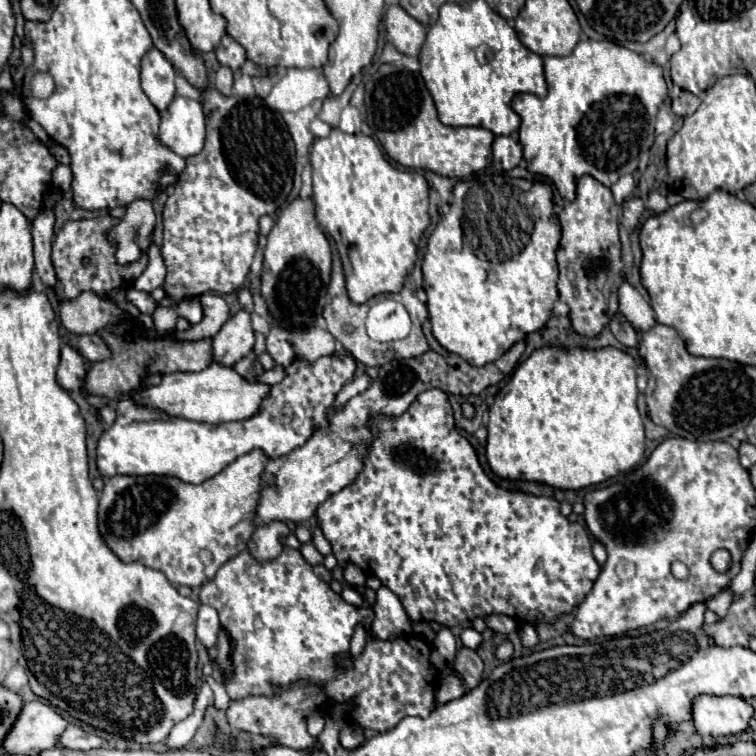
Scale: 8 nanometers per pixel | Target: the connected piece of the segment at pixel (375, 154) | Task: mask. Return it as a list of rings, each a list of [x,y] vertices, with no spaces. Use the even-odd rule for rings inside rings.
[[[334,128],[330,136],[318,138],[312,144],[312,178],[314,178],[314,204],[316,220],[328,232],[338,248],[348,298],[354,304],[364,304],[378,294],[394,294],[404,286],[404,278],[412,272],[416,262],[416,244],[430,224],[428,192],[430,186],[418,172],[400,170],[388,164],[378,144],[366,134],[344,134]]]

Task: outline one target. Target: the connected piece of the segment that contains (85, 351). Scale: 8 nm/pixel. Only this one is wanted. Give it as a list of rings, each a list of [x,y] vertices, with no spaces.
[[[68,334],[64,338],[66,344],[74,344],[74,348],[80,350],[80,354],[84,358],[88,358],[90,362],[100,362],[100,360],[108,360],[108,356],[112,356],[112,352],[108,352],[108,344],[104,344],[104,340],[100,340],[98,334],[90,334],[90,336],[76,336],[76,334]]]

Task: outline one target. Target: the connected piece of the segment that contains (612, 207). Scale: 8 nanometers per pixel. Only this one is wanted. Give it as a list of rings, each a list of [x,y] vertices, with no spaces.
[[[582,176],[578,180],[576,200],[570,202],[560,214],[562,240],[558,250],[558,292],[560,300],[570,308],[572,330],[580,336],[598,336],[618,312],[618,288],[624,282],[622,242],[618,232],[620,208],[612,198],[610,188]]]

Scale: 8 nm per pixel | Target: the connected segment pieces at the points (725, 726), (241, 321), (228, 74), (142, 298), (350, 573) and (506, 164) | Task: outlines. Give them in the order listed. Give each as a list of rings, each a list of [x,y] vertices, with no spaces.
[[[698,696],[692,704],[692,724],[702,736],[738,736],[748,730],[754,708],[734,696]]]
[[[242,308],[230,316],[230,320],[212,338],[214,360],[224,366],[232,366],[236,360],[252,354],[254,340],[252,314]]]
[[[220,66],[214,76],[214,86],[222,96],[230,96],[232,94],[232,70],[226,66]]]
[[[128,290],[128,292],[126,292],[126,300],[128,300],[130,304],[134,304],[142,314],[152,314],[154,308],[158,306],[158,304],[150,298],[148,292],[140,292],[140,290]]]
[[[348,564],[344,568],[344,578],[346,578],[346,582],[350,586],[364,586],[364,582],[366,582],[366,574],[358,566],[354,566],[354,564]]]
[[[496,136],[492,144],[492,164],[496,170],[512,170],[522,160],[522,146],[512,136]]]

